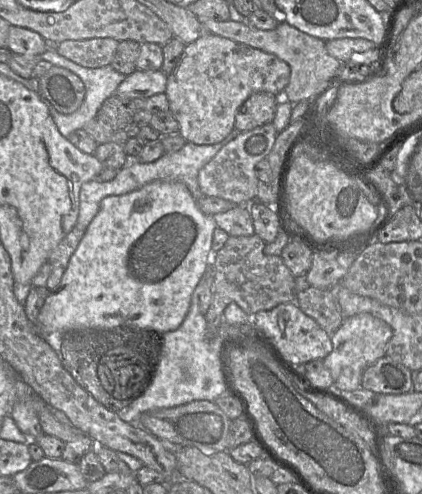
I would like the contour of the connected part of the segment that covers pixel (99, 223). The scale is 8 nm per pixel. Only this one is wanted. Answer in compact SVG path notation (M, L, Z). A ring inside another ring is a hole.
M154 181L127 194L104 198L59 285L49 291L36 328L41 335L121 325L176 330L207 268L216 228L213 216L199 209L180 182Z

